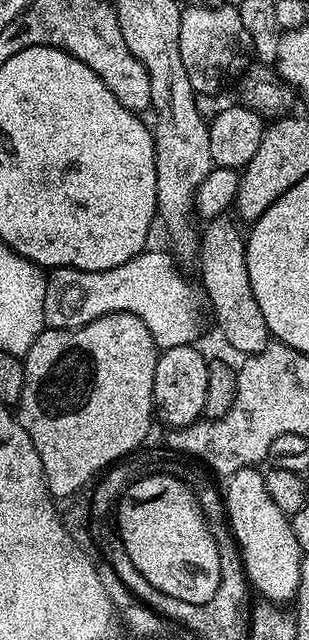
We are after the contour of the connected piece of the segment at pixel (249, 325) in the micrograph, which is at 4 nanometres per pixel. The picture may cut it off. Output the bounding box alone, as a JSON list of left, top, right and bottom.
[198,215,270,358]

